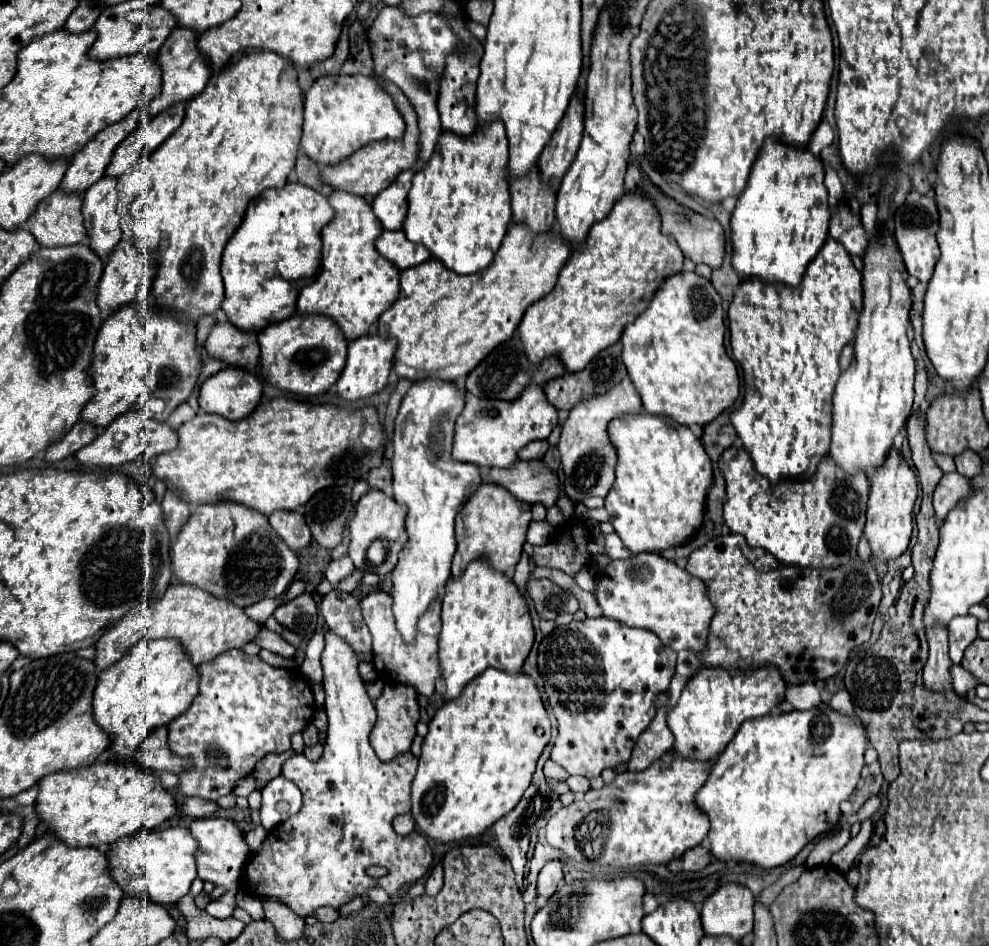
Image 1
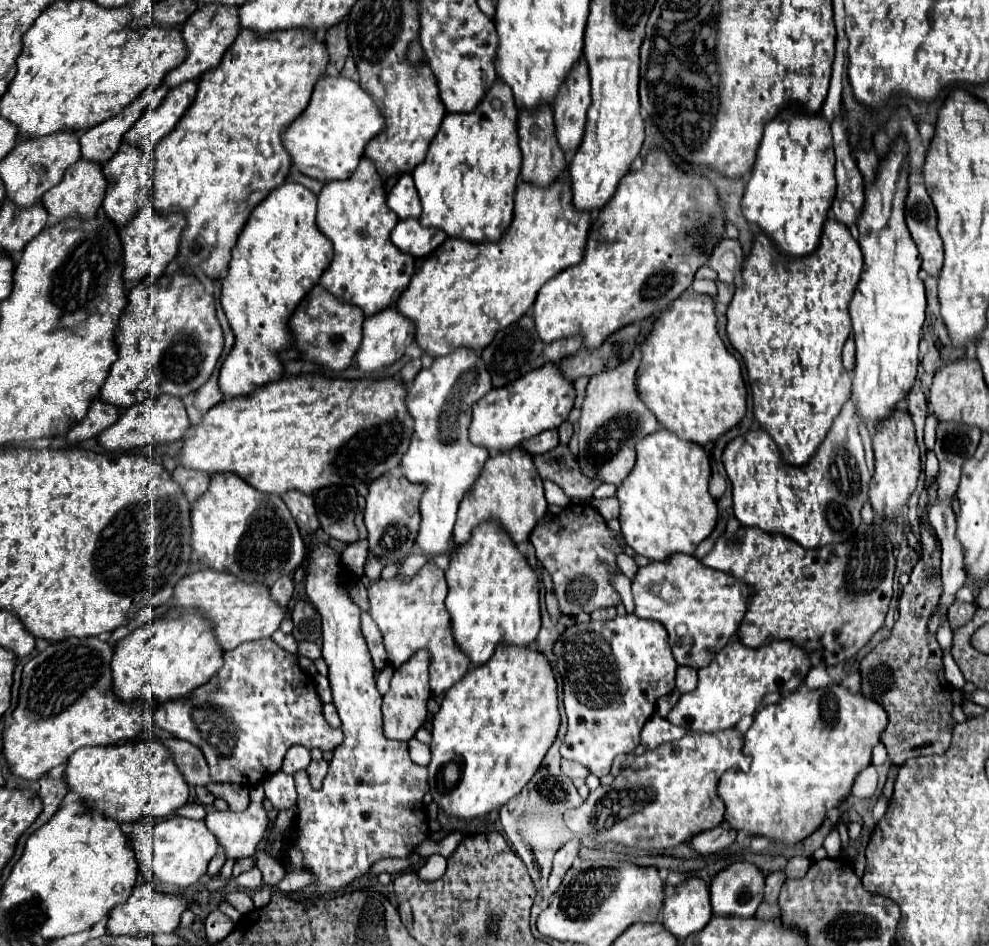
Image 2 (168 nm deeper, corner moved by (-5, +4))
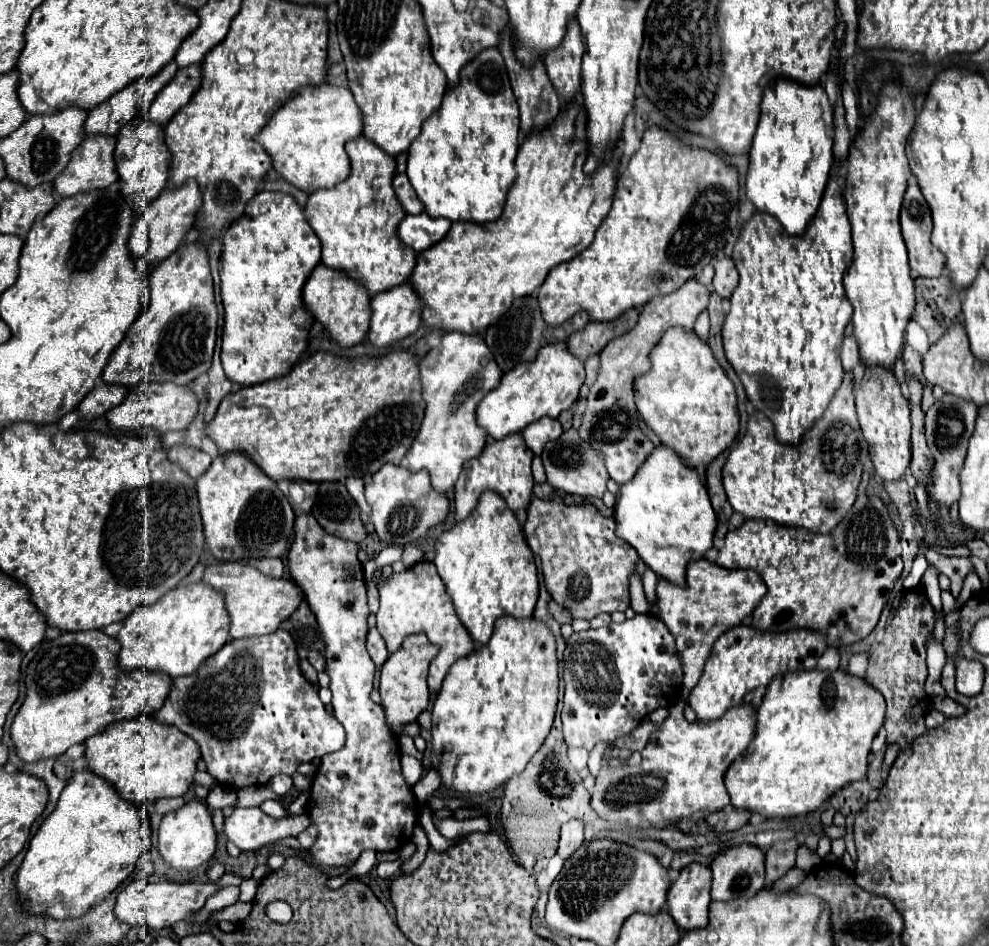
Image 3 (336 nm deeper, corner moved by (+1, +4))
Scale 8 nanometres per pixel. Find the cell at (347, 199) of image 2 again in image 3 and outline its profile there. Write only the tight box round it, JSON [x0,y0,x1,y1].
[305,135,415,297]

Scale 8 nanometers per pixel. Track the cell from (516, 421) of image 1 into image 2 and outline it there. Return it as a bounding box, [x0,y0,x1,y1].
[469,363,575,451]

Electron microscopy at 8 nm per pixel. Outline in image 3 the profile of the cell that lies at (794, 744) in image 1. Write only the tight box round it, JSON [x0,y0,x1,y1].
[725,669,883,819]

